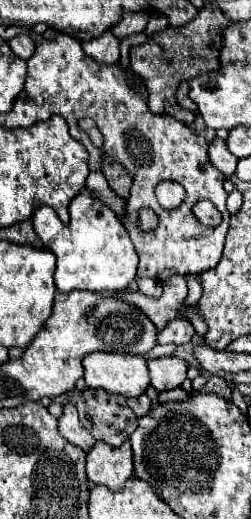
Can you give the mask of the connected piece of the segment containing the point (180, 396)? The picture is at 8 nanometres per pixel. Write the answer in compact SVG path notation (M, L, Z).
M181 387L173 390L159 392L158 399L160 402L169 402L176 400L185 400L189 397L189 394L184 391Z

